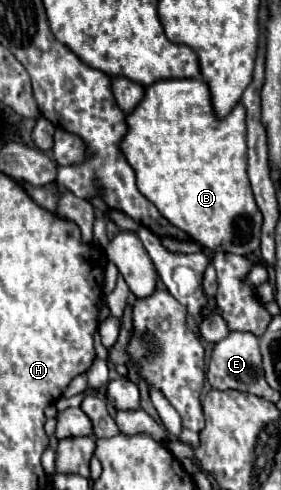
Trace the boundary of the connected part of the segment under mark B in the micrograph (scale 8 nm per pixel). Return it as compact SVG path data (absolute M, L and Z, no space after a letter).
M169 78L145 88L141 102L125 116L127 134L121 140L121 152L135 170L139 192L149 198L157 210L191 240L207 252L225 252L249 256L259 248L261 212L255 204L247 178L247 144L245 144L245 112L237 104L225 118L215 118L207 84L197 78Z

